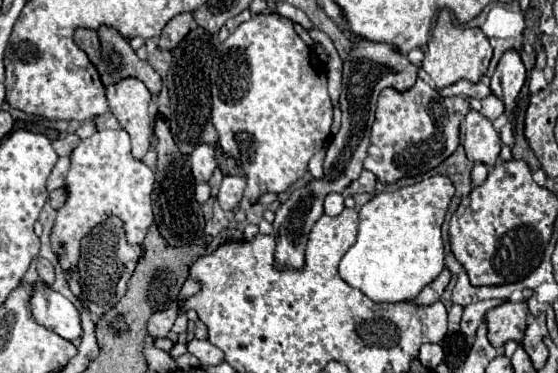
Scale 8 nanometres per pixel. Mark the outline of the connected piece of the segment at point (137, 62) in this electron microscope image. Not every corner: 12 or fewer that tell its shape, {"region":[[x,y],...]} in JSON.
{"region":[[113,27],[97,29],[103,85],[141,79],[153,95],[161,77]]}

